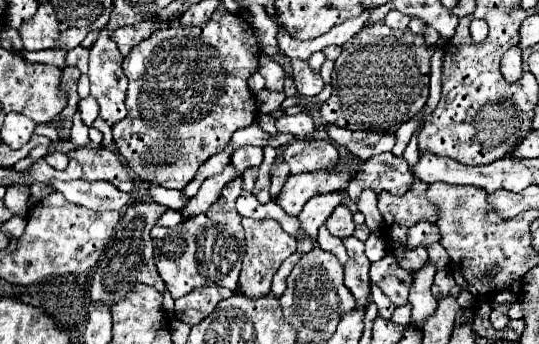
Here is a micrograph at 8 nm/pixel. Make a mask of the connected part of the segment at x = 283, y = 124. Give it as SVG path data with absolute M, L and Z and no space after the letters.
M302 111L302 113L292 115L292 117L284 115L282 119L276 121L276 127L278 127L280 133L290 133L294 137L306 137L316 129L314 119L312 119L312 115L308 111Z

